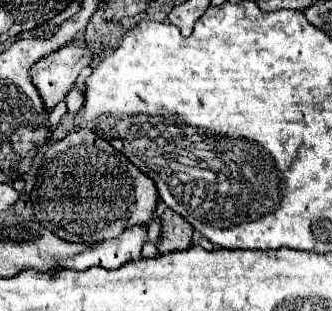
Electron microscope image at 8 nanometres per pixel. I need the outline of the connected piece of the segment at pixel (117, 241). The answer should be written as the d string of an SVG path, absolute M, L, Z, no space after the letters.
M131 226L113 240L99 242L75 258L61 260L61 266L71 270L87 270L91 266L101 266L107 270L121 268L125 262L141 258L141 248L145 246L145 242L147 226Z

